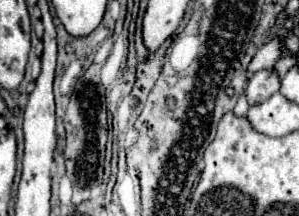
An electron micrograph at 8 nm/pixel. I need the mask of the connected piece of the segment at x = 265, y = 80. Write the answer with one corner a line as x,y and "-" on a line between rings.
260,70
250,76
246,86
248,104
260,104
280,90
280,76
276,70

